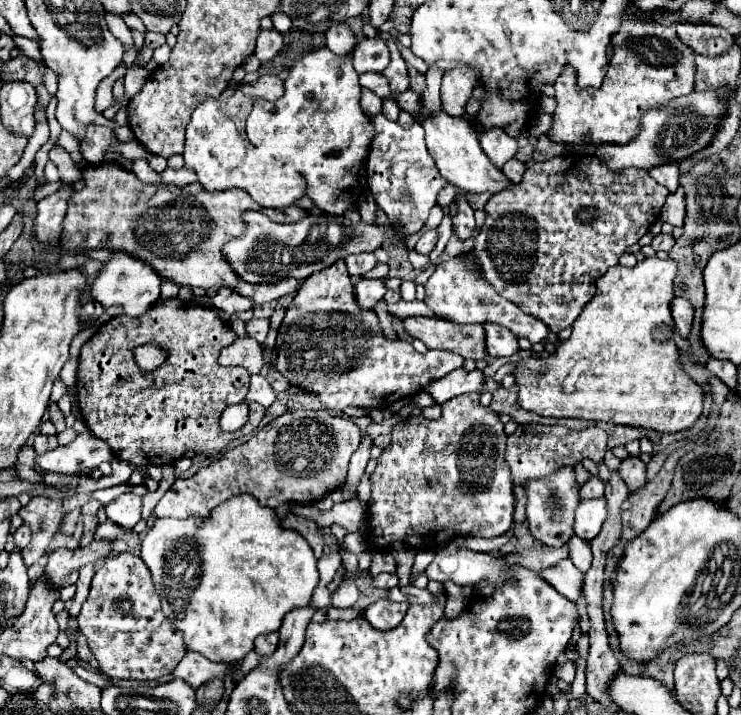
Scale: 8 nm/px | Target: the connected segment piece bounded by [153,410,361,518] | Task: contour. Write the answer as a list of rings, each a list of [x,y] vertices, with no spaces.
[[[293,410],[245,444],[227,450],[219,460],[199,468],[191,478],[177,478],[155,506],[157,518],[191,514],[209,516],[209,512],[237,494],[251,494],[263,506],[277,508],[285,502],[317,502],[323,494],[343,486],[351,454],[361,442],[361,432],[347,416],[333,416],[327,410]]]

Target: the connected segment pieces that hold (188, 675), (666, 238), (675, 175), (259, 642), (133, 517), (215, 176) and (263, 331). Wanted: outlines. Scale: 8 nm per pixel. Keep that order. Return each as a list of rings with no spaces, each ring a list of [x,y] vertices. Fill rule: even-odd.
[[[191,650],[183,656],[183,660],[177,664],[173,671],[175,678],[181,678],[185,682],[189,682],[193,688],[199,688],[203,682],[213,680],[213,678],[223,678],[225,672],[229,670],[227,664],[215,664],[209,662],[205,656],[201,654],[193,654]],[[211,672],[211,676],[209,676]]]
[[[657,234],[651,242],[651,246],[655,250],[663,250],[663,252],[669,252],[673,248],[673,244],[675,244],[675,238],[671,234]]]
[[[661,164],[653,166],[653,170],[647,170],[651,178],[655,178],[659,184],[667,186],[669,192],[675,192],[679,188],[679,166],[677,164]]]
[[[271,632],[271,634],[263,634],[255,640],[255,652],[259,656],[267,656],[267,654],[273,654],[275,648],[277,648],[277,642],[279,642],[279,636],[277,632]]]
[[[125,492],[117,496],[117,500],[109,502],[105,506],[105,512],[111,522],[123,528],[133,528],[141,520],[141,496],[133,492]]]
[[[267,74],[253,84],[239,84],[235,92],[227,88],[219,98],[207,98],[195,108],[191,122],[187,124],[183,158],[185,158],[185,166],[195,170],[205,190],[241,188],[249,192],[259,206],[265,206],[265,208],[291,206],[305,196],[305,178],[301,178],[301,174],[297,174],[295,170],[287,170],[285,164],[277,160],[271,164],[261,164],[247,150],[245,122],[253,108],[253,98],[259,96],[259,98],[275,102],[277,98],[281,98],[283,92],[285,92],[283,80],[279,80],[275,74]]]
[[[253,318],[253,320],[249,320],[245,324],[245,330],[247,330],[247,336],[255,338],[257,342],[263,342],[265,336],[267,336],[267,330],[269,330],[269,320],[257,320],[257,318]]]

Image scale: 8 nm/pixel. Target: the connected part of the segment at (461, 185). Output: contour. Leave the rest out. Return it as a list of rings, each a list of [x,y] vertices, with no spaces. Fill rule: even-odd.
[[[441,112],[425,120],[423,126],[427,150],[437,162],[437,168],[441,176],[447,180],[447,184],[467,194],[499,194],[501,190],[509,190],[509,186],[515,186],[505,178],[505,174],[499,168],[493,166],[493,162],[489,162],[489,156],[485,156],[485,152],[479,146],[477,130],[465,118],[453,118],[447,112]]]

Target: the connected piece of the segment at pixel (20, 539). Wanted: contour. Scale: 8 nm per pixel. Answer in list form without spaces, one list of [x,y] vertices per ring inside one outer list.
[[[21,524],[21,526],[15,530],[13,538],[15,538],[15,546],[19,546],[19,548],[25,548],[25,546],[29,544],[29,540],[31,540],[31,530],[29,530],[29,526]]]

